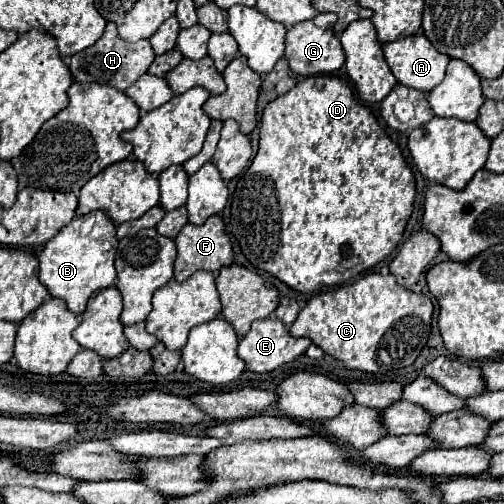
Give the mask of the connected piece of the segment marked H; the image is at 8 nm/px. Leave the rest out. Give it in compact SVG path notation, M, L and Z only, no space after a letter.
M108 22L106 24L106 30L102 34L102 38L92 44L90 48L74 54L70 58L70 72L74 76L76 82L96 82L96 84L108 84L112 88L118 88L118 90L126 90L130 88L142 74L148 72L148 66L152 64L154 60L154 50L150 48L150 42L148 40L138 40L134 44L122 40L118 36L118 30L116 30L116 24Z

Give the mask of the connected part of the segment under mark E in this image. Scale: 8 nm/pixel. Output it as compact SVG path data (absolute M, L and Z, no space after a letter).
M266 318L252 322L250 332L238 344L238 356L250 372L264 374L294 362L310 344L308 338L292 338L278 318Z

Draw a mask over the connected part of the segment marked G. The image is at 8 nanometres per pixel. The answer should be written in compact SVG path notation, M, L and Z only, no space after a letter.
M316 14L312 20L300 22L288 30L284 56L294 74L318 76L318 74L332 74L332 72L340 70L340 66L344 64L344 50L332 30L334 22L336 22L334 14Z

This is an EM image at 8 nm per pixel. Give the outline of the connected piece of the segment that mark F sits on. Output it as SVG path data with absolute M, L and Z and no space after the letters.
M210 216L202 226L194 226L194 224L186 224L180 234L174 238L178 256L174 262L174 278L178 282L186 280L190 274L194 274L196 270L208 270L208 272L216 272L222 266L230 266L234 262L234 254L232 254L232 242L224 230L224 222L220 216Z

